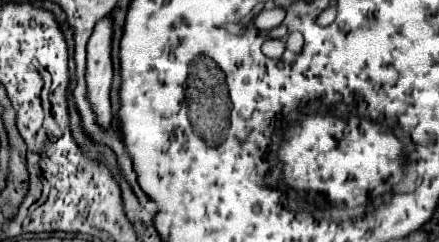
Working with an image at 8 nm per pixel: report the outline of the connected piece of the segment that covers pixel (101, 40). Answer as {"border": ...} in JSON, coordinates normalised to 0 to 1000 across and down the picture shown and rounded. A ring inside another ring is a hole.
{"border":[[[235,74],[198,182],[198,281],[194,281],[194,331],[198,331],[198,405],[212,438],[221,512],[239,537],[253,529],[253,331],[257,331],[257,281],[253,281],[253,74]]]}

